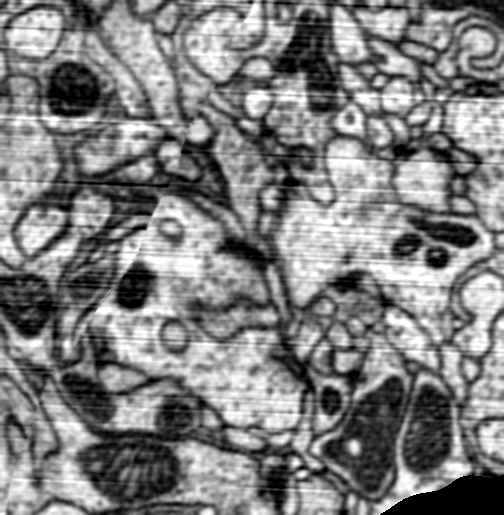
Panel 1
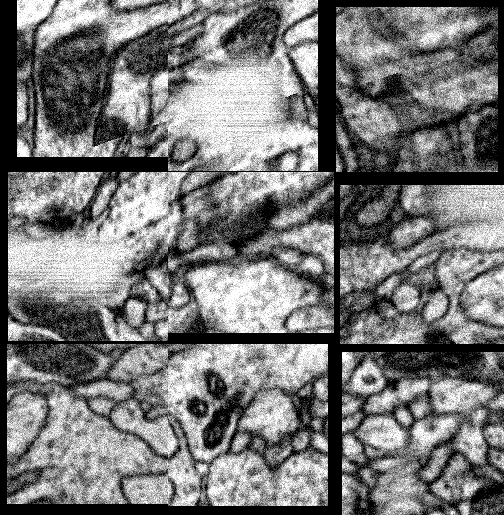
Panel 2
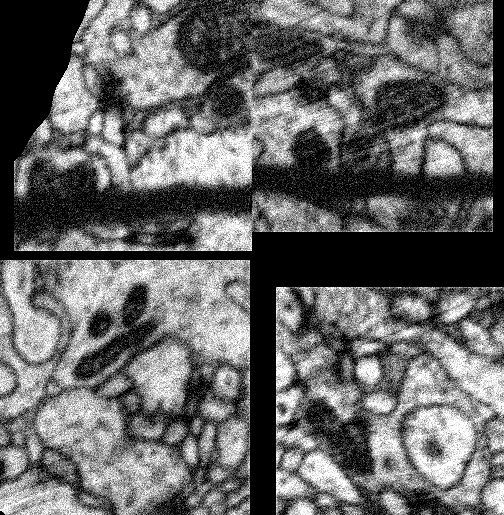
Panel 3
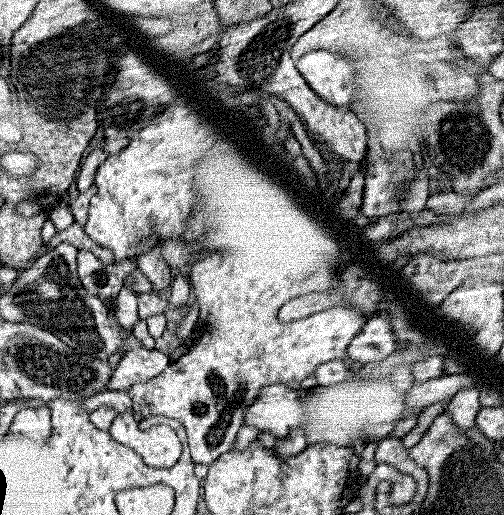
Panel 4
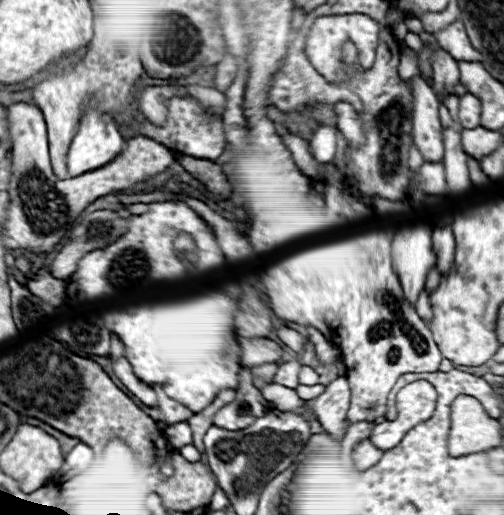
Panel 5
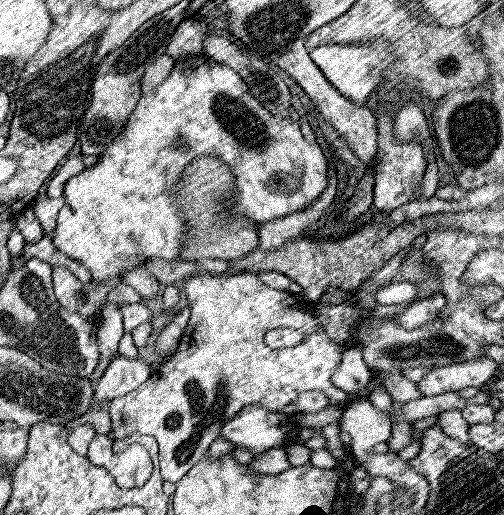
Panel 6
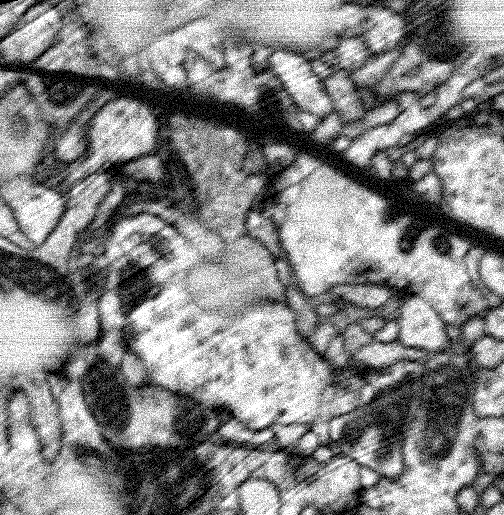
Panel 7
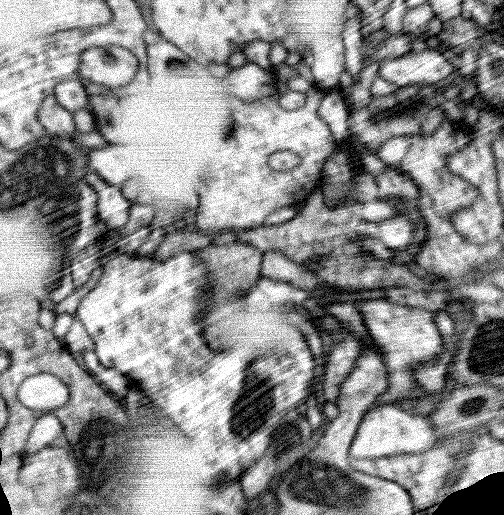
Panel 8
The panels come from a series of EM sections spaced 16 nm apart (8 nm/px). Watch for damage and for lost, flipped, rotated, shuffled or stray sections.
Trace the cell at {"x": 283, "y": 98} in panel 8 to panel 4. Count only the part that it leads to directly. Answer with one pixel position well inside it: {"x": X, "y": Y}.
{"x": 329, "y": 375}

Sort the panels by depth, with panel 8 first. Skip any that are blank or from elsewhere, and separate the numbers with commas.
8, 7, 6, 5, 4, 3, 2, 1

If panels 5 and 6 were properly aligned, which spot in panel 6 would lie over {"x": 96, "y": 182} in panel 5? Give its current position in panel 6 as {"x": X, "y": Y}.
{"x": 314, "y": 83}

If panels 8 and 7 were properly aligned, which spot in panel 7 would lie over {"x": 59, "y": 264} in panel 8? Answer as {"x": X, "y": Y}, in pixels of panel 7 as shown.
{"x": 360, "y": 420}

